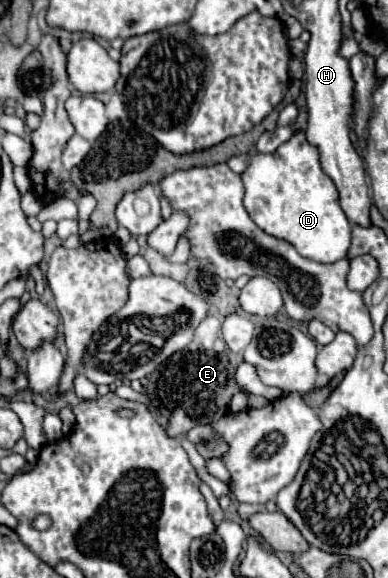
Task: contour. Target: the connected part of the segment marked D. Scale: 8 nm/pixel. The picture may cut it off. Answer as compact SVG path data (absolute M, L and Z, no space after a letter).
M304 133L294 135L274 153L250 151L244 183L244 207L252 221L278 239L286 239L302 257L318 263L334 263L344 259L350 249L350 223L340 207L338 191L328 175L324 175L318 149L306 143Z

